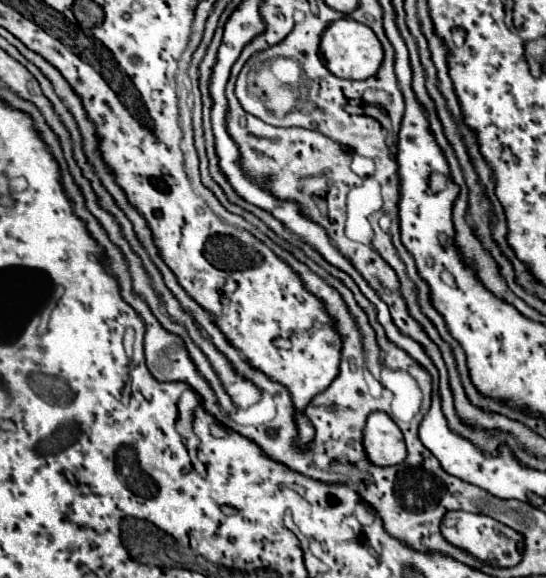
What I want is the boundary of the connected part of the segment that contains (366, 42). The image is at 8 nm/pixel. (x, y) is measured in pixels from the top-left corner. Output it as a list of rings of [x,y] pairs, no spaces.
[[[350,17],[336,19],[324,29],[320,37],[320,53],[328,71],[340,79],[368,79],[378,71],[378,65],[382,65],[380,41],[374,37],[370,27]]]

